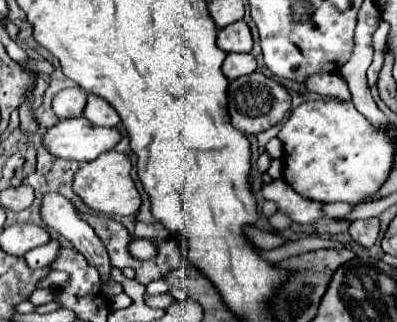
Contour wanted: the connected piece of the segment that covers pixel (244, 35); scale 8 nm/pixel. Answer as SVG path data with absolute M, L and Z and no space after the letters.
M237 21L219 29L217 47L227 53L249 53L253 47L253 37L245 21Z

